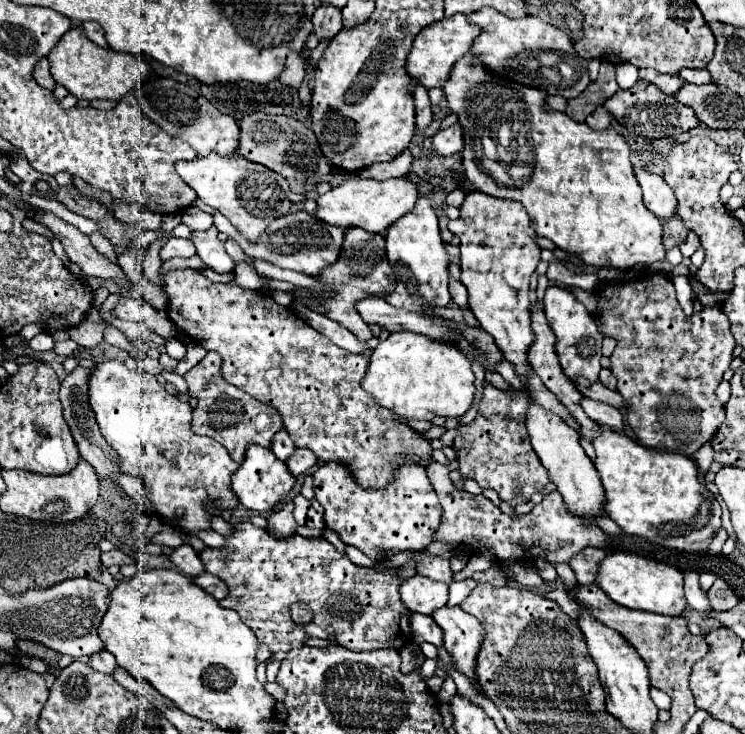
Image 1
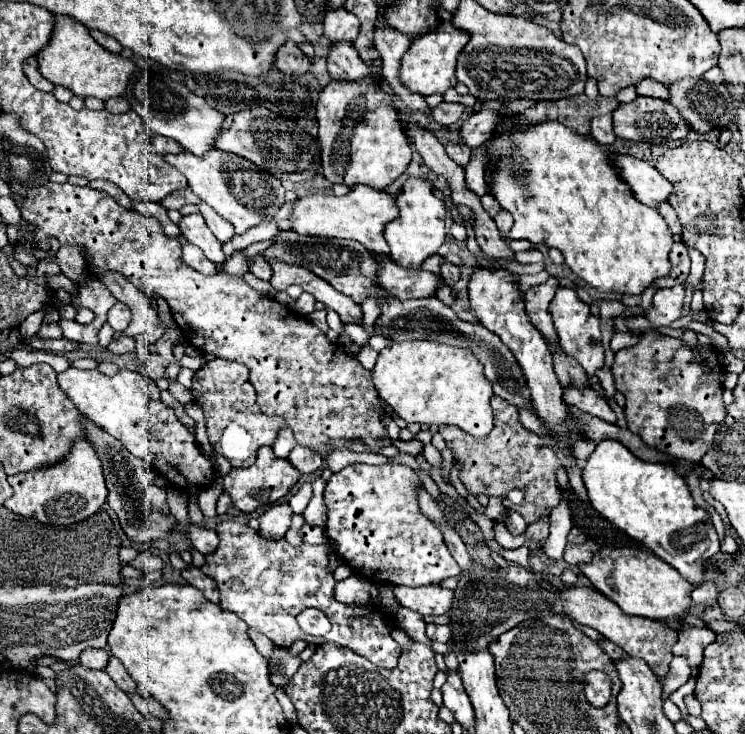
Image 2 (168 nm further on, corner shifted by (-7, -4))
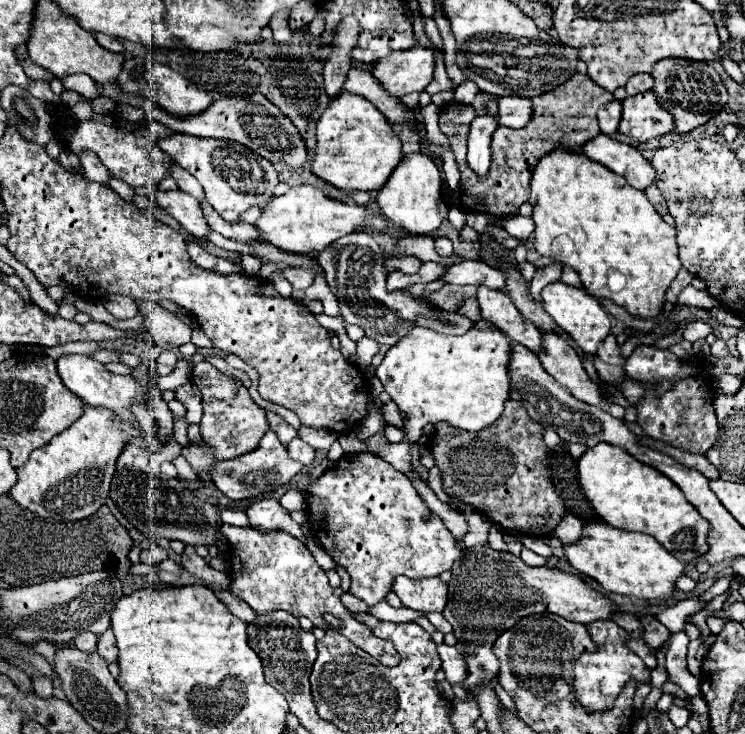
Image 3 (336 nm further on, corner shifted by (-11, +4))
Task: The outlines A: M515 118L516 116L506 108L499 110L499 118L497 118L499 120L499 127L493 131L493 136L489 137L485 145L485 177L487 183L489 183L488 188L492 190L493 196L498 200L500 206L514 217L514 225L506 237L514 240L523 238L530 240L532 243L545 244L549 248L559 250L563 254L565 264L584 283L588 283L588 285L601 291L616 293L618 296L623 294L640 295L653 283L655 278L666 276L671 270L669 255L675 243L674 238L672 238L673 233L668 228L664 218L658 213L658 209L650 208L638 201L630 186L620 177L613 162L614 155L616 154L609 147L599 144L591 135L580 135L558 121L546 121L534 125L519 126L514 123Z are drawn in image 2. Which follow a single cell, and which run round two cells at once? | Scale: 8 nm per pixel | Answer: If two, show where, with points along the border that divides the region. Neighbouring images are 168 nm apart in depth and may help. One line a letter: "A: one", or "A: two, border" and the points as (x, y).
A: one

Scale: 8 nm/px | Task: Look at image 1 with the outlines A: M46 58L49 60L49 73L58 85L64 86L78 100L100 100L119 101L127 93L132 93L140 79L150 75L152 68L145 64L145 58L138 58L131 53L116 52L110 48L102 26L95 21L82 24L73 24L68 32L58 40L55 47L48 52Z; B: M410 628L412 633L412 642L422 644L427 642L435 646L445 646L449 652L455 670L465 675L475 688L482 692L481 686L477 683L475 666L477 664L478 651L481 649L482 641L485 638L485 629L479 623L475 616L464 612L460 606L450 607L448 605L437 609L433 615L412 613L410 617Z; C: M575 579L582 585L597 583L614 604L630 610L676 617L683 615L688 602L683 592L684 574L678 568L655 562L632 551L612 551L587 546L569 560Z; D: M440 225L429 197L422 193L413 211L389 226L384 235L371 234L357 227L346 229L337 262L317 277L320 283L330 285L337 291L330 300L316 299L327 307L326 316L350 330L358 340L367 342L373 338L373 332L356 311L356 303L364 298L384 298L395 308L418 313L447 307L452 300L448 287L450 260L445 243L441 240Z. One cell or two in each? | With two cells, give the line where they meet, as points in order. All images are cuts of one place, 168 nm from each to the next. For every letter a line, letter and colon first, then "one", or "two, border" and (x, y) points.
A: two, border (81, 24), (82, 30), (92, 41), (109, 48)
B: two, border (432, 615), (432, 619), (443, 633), (443, 644)
C: two, border (607, 552), (598, 562), (594, 582)
D: two, border (384, 235), (386, 258), (395, 278), (395, 284), (391, 291), (383, 297)

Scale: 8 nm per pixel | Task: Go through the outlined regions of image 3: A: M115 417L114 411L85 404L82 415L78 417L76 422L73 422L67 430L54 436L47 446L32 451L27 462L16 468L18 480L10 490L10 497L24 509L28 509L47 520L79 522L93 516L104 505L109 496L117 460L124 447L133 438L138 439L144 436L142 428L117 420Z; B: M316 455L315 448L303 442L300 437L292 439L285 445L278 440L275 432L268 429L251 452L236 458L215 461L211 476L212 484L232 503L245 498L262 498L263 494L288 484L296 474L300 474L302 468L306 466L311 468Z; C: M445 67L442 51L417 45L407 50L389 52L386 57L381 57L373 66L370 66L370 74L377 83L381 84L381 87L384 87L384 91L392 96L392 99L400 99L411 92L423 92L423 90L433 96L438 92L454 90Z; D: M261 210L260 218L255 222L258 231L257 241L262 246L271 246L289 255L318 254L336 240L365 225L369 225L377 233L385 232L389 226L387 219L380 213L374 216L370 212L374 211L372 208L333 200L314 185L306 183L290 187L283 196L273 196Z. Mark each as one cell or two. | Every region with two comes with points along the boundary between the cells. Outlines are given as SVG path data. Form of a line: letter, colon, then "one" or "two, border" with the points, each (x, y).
A: one
B: two, border (285, 445), (288, 454), (305, 466)
C: two, border (440, 51), (433, 60), (432, 77), (424, 89)
D: one

